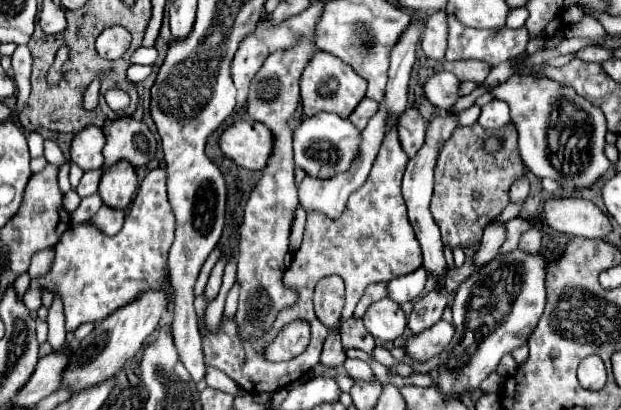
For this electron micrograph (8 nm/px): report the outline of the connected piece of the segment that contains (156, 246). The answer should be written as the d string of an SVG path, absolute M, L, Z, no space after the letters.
M163 167L147 173L133 203L125 211L125 225L115 237L103 235L89 223L71 225L55 245L55 259L49 273L31 279L23 295L25 305L37 311L42 306L41 293L51 291L63 301L67 331L75 331L83 323L103 321L109 313L133 303L143 291L163 291L171 299L167 253L173 243L175 217L167 201L165 181L167 173Z

